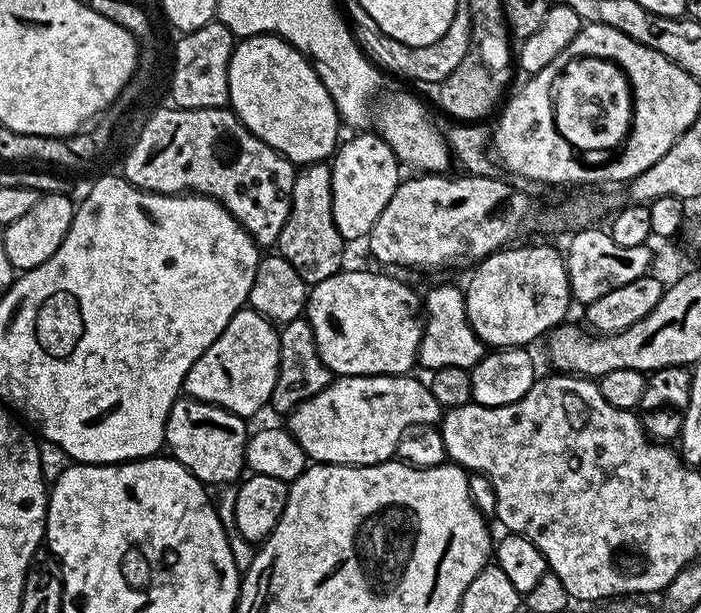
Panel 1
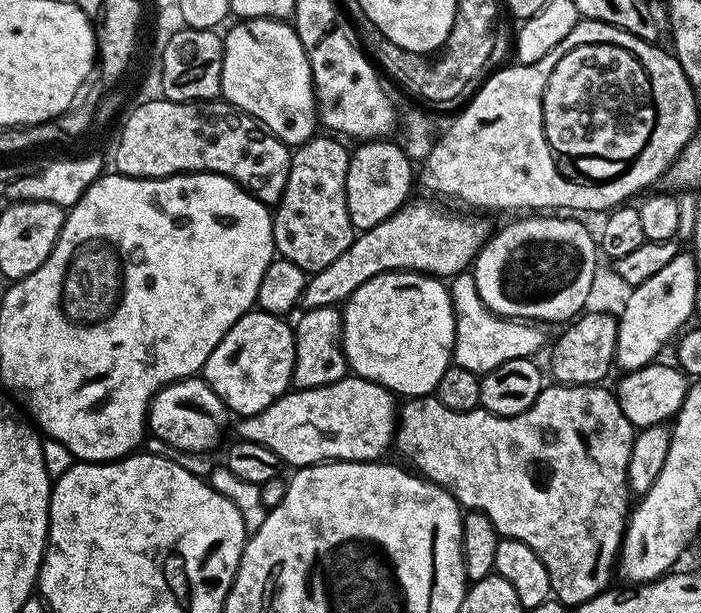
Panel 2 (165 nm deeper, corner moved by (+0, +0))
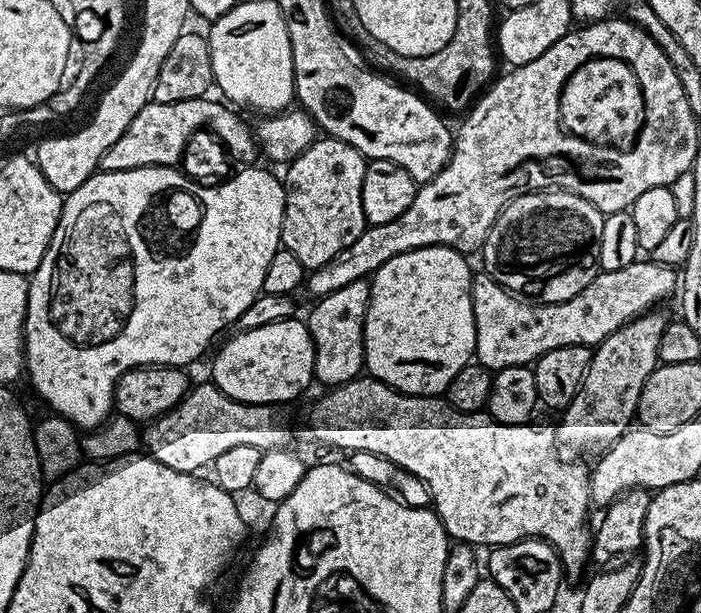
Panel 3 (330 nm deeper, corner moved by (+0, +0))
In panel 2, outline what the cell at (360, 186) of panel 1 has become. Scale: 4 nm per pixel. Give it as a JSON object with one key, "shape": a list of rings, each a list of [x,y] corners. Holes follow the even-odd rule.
{"shape":[[[377,138],[361,143],[357,152],[348,158],[346,170],[346,206],[353,229],[363,230],[378,226],[399,208],[409,203],[408,191],[414,184],[414,164],[408,159],[399,143],[391,144],[388,138]],[[413,168],[413,172],[412,172]]]}

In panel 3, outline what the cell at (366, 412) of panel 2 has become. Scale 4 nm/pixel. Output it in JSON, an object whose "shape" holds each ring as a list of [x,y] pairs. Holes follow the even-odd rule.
{"shape":[[[205,382],[193,387],[182,399],[180,404],[162,414],[157,420],[147,425],[142,436],[142,444],[147,455],[153,456],[162,466],[170,466],[170,470],[179,472],[199,473],[199,468],[207,469],[218,458],[218,454],[226,454],[233,446],[254,446],[261,450],[269,448],[283,448],[289,442],[288,432],[276,421],[273,405],[271,404],[243,404],[230,398],[223,390],[211,382]]]}

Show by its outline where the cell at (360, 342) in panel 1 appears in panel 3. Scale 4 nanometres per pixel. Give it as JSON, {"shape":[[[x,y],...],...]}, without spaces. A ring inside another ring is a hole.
{"shape":[[[435,244],[429,248],[415,248],[409,252],[403,252],[392,256],[390,262],[386,262],[378,271],[370,277],[368,289],[368,309],[364,319],[364,367],[367,375],[374,380],[381,380],[383,384],[389,384],[407,396],[440,396],[447,393],[450,378],[462,370],[472,359],[476,350],[476,327],[474,326],[474,306],[470,298],[470,286],[472,285],[473,265],[467,264],[465,253],[456,251],[455,248],[443,248]]]}

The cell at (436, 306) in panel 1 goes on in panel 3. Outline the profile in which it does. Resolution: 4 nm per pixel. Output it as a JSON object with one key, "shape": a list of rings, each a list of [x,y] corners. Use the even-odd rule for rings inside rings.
{"shape":[[[638,258],[622,270],[600,272],[582,290],[566,302],[557,304],[532,303],[519,295],[507,292],[490,274],[473,271],[470,298],[474,306],[476,327],[475,359],[488,368],[518,368],[531,365],[550,350],[562,346],[601,344],[623,324],[629,324],[637,316],[643,316],[678,288],[678,272],[651,258]]]}

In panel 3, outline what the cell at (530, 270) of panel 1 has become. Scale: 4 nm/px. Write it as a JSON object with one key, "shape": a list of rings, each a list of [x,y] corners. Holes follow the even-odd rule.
{"shape":[[[541,190],[515,196],[510,203],[500,209],[500,217],[488,231],[482,249],[483,271],[494,278],[507,292],[524,298],[538,297],[541,304],[557,304],[582,294],[586,286],[598,275],[598,250],[602,242],[602,226],[605,213],[596,209],[586,198],[563,190]]]}

